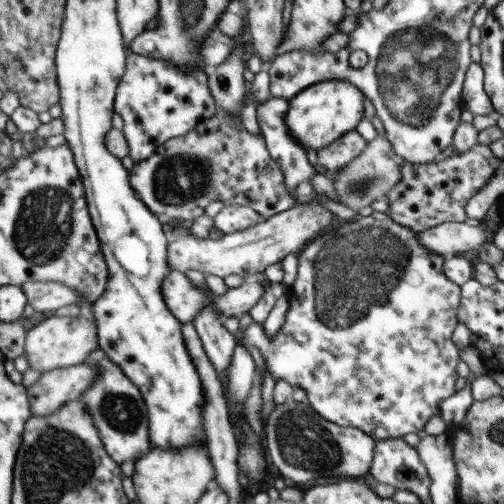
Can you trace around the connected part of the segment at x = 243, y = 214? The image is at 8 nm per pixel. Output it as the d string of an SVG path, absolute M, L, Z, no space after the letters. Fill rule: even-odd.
M229 204L213 218L214 226L224 235L253 227L262 220L264 220L263 217L247 204L244 206Z

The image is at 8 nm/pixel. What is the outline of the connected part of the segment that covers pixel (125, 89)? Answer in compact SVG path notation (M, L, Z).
M135 54L127 59L114 108L124 120L123 133L129 156L135 163L150 159L159 147L175 137L187 135L203 120L216 114L215 98L203 66L184 72L172 62Z

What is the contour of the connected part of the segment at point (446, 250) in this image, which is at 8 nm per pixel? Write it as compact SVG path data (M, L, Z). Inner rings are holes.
M493 209L477 226L470 226L466 223L442 223L436 228L420 232L416 238L426 250L449 259L456 254L478 250L486 242L493 243L494 234L499 226L498 213L496 209Z

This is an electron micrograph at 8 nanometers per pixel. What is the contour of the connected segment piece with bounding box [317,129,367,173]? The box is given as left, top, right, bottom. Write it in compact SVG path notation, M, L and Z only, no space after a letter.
M354 129L344 136L340 136L338 140L334 140L326 148L318 150L318 167L324 173L337 172L339 169L345 168L357 156L360 156L366 145L366 140Z

